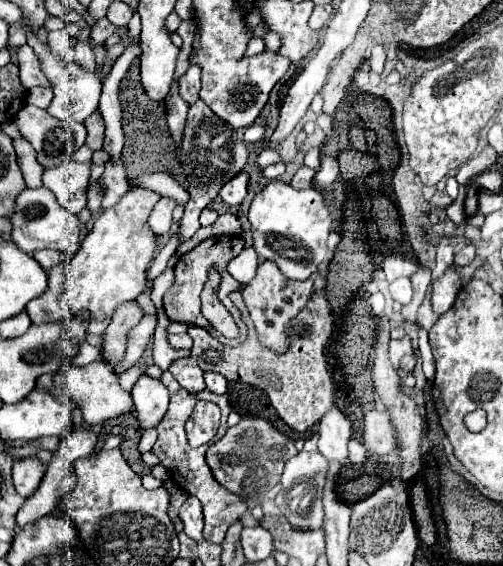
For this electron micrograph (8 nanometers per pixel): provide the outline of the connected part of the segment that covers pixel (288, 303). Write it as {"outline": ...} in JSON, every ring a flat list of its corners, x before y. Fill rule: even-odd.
{"outline":[[265,260,259,264,255,278,243,288,243,300,245,300,245,306,249,308,249,314,255,322,259,336,261,336,259,340,263,344,271,346,275,352,285,352,285,350,281,350,281,346,285,342,285,326,293,316,297,316,297,312,305,306,305,302,313,294,313,280,317,276,319,274,313,274,305,282,291,282,289,278,285,278,279,272,277,266,273,266,273,262]]}

